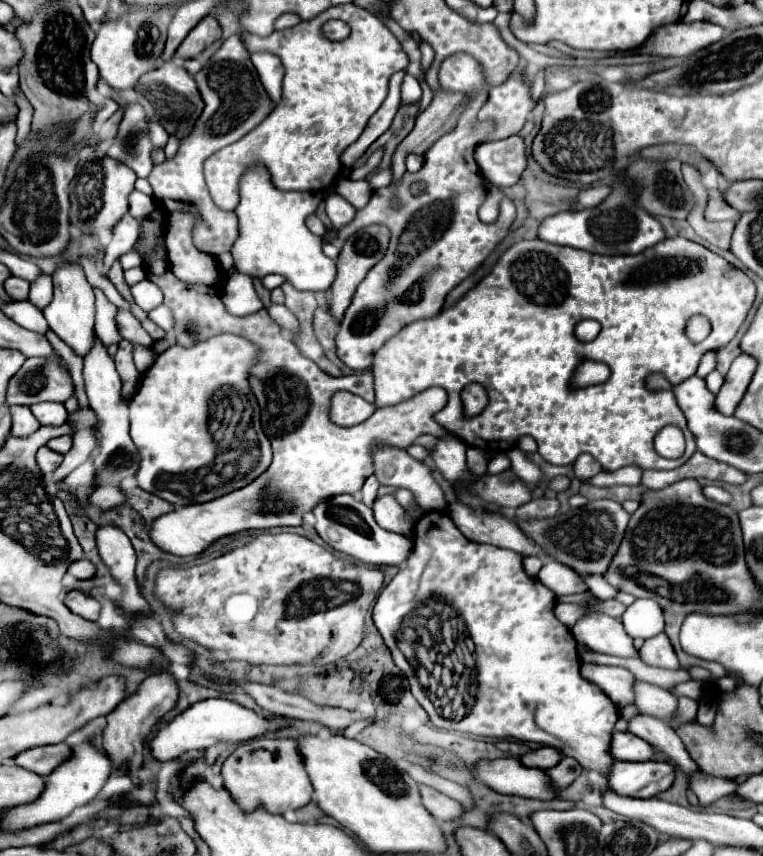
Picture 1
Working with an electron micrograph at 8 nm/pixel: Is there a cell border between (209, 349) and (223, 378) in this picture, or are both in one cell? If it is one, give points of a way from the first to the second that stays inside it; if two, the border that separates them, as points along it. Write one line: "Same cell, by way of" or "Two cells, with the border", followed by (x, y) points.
Same cell, by way of (211, 366)

